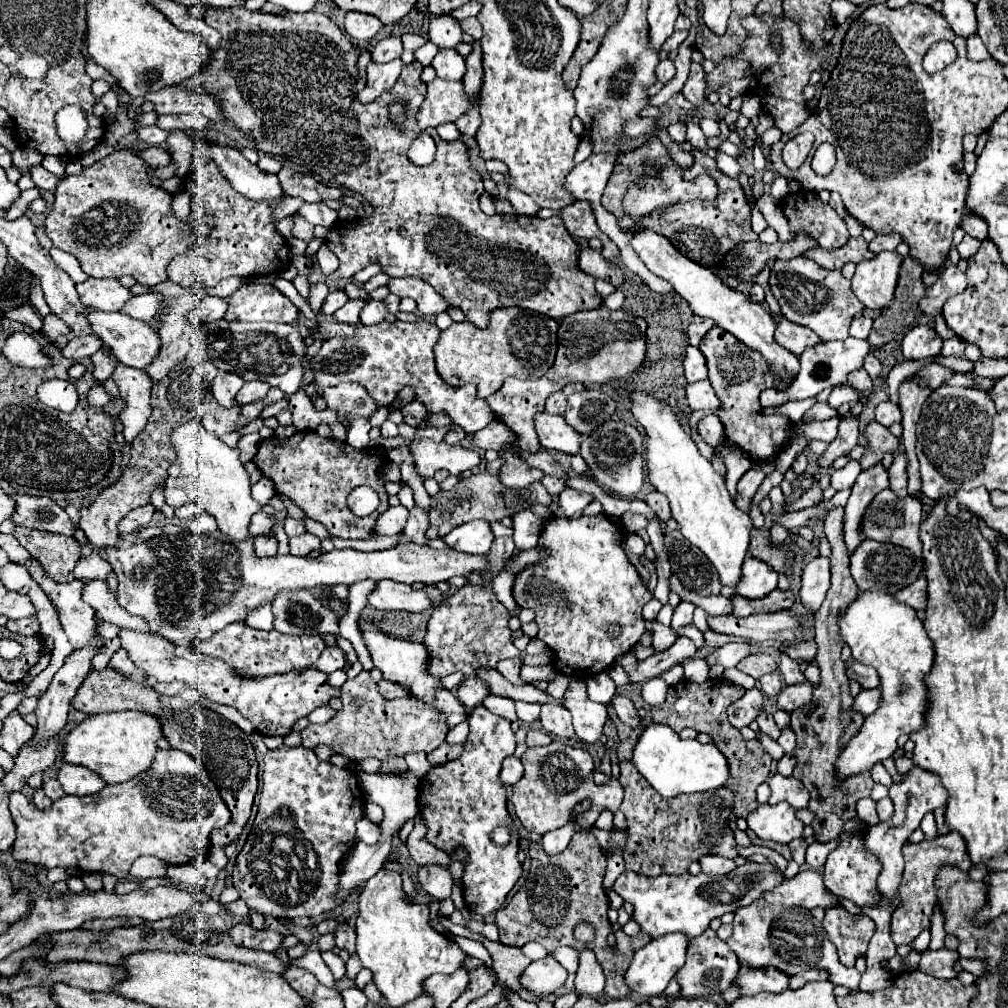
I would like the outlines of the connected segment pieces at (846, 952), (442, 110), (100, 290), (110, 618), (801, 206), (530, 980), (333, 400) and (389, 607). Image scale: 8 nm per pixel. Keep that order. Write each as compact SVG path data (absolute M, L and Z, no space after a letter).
M837 905L837 909L825 909L823 927L827 937L835 943L839 959L845 967L855 967L857 957L865 955L869 939L875 931L871 917L853 915L841 905Z
M433 79L431 83L427 83L427 99L417 113L419 127L429 129L449 121L453 123L455 119L459 119L459 115L463 115L467 107L469 101L463 91L463 83Z
M93 279L77 285L77 293L85 305L93 305L101 311L121 311L125 303L133 297L117 279Z
M105 581L83 583L83 599L95 609L95 613L97 613L97 617L101 617L101 621L115 623L119 627L129 627L129 629L141 631L141 633L149 631L149 627L143 619L125 613L121 609L121 605L117 605L117 599L109 593Z
M789 193L781 201L781 207L791 231L809 233L823 249L837 249L849 241L849 231L843 217L829 203L823 203L817 193Z
M545 957L525 967L525 971L519 975L519 985L537 997L545 997L565 989L567 975L567 969L559 961Z
M341 383L337 387L329 387L323 393L327 401L327 409L335 409L339 423L349 427L357 415L373 415L379 407L373 403L369 393L365 393L363 385L357 383Z
M379 581L369 595L369 603L381 611L409 611L423 613L431 607L431 601L423 591L413 591L411 585L397 581Z

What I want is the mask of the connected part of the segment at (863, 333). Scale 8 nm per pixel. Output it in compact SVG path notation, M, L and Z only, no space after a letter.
M863 315L859 319L853 319L849 335L857 337L857 339L867 339L869 333L871 333L871 329L873 329L873 319L869 315Z

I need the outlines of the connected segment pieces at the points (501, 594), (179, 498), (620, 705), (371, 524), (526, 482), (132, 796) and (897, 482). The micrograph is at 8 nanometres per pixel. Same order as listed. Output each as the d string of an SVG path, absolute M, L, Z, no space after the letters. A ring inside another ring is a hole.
M499 573L493 579L491 585L493 585L493 591L497 593L497 599L507 607L507 611L511 613L511 617L517 617L519 615L519 605L513 599L513 577L507 575L507 573Z
M171 477L165 481L165 491L163 493L165 493L165 503L171 505L171 507L181 507L181 505L193 501L193 497L185 493L181 481L171 479Z
M613 697L613 707L615 707L615 713L619 715L619 719L629 725L629 727L639 727L641 725L641 717L637 715L637 709L635 705L627 699L627 697Z
M303 431L289 439L273 437L261 441L253 463L275 483L275 491L297 503L309 519L323 523L331 535L343 539L369 539L377 535L377 517L389 509L385 481L379 475L379 469L385 467L387 459L379 451L361 451L337 439L323 439L317 431ZM359 485L375 489L381 499L379 509L369 517L355 517L347 507L347 495Z
M507 447L507 449L505 449L503 459L505 459L505 465L501 467L499 479L501 479L503 485L509 485L511 489L529 487L531 483L541 481L543 475L545 475L545 473L541 473L539 469L533 469L533 467L529 467L525 461L521 461L521 459L513 453L513 447Z
M159 749L153 765L125 783L105 785L103 791L85 797L63 795L47 813L35 809L23 793L9 793L9 809L17 825L17 839L13 843L15 859L43 865L45 869L75 867L85 873L111 873L117 879L127 879L133 861L143 855L153 855L167 865L183 865L191 859L207 857L211 849L211 831L225 827L231 821L231 813L207 771L195 757L179 749Z
M895 455L889 467L889 487L897 497L907 497L907 459L905 455Z

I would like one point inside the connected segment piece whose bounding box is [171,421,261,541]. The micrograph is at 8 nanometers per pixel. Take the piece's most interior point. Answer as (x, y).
(221, 484)

